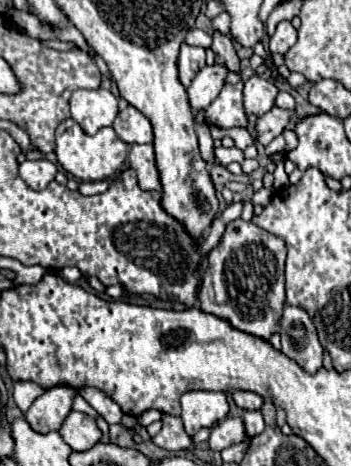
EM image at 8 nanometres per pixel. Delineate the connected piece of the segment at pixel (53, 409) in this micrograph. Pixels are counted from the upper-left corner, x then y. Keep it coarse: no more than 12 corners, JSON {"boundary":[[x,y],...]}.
{"boundary":[[46,389],[28,409],[38,433],[58,431],[78,389]]}

